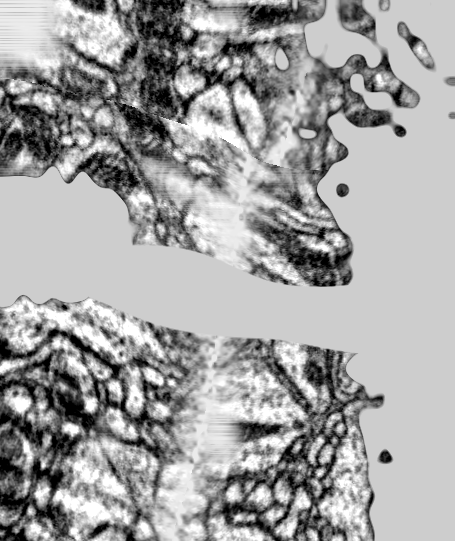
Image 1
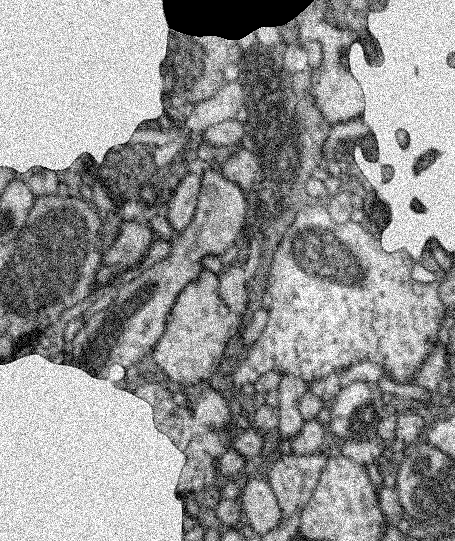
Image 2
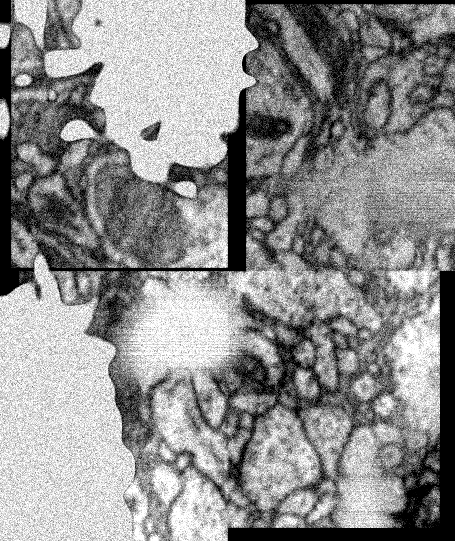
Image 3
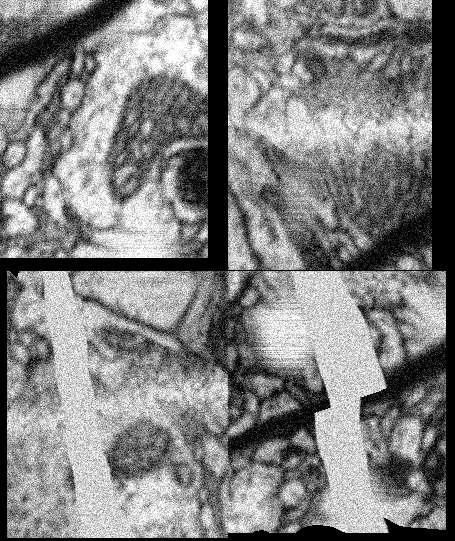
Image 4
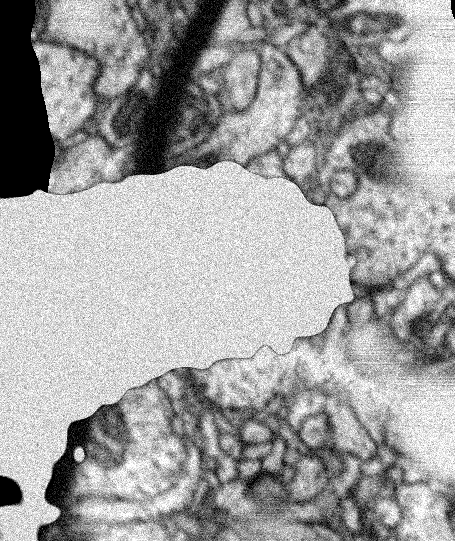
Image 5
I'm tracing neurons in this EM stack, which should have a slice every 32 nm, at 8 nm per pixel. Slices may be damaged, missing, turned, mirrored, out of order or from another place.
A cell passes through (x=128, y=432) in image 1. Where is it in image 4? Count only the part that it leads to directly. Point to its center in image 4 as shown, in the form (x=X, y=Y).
(x=312, y=376)

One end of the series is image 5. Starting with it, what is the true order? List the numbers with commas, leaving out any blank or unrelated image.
5, 4, 3, 2, 1

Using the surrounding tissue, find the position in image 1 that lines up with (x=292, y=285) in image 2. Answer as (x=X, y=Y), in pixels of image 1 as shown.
(x=135, y=210)

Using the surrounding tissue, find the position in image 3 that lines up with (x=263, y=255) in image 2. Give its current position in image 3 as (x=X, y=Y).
(x=148, y=484)

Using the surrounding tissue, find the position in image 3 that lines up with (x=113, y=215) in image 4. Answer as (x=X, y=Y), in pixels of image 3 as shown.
(x=377, y=255)

